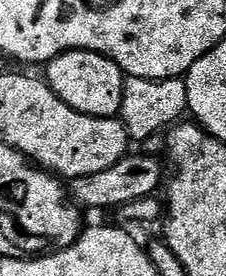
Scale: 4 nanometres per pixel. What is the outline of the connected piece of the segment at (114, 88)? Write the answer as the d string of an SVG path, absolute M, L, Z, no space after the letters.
M72 49L47 62L46 80L49 87L57 93L74 111L91 117L116 117L123 101L123 87L126 74L117 61L105 53L95 53L89 49Z

